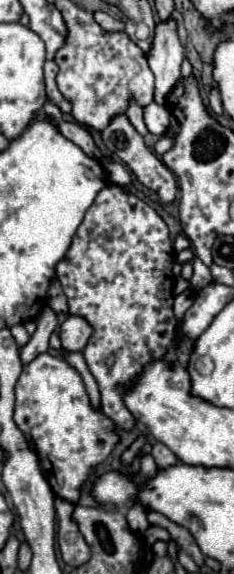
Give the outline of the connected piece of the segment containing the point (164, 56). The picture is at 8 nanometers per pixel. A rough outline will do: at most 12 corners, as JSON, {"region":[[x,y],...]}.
{"region":[[176,21],[156,25],[146,55],[154,101],[166,105],[180,81],[184,47]]}

